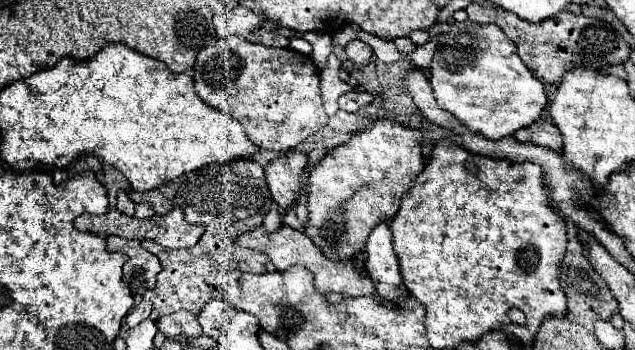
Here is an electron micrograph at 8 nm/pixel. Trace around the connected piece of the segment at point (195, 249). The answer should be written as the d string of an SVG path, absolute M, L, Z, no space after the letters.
M235 161L231 165L211 165L187 173L171 185L163 185L155 191L143 193L130 190L129 197L135 204L151 203L157 215L169 213L173 207L181 207L189 223L199 223L205 227L203 237L191 249L167 249L155 241L141 241L141 245L155 253L161 261L161 273L157 275L155 289L149 289L143 297L153 303L151 319L157 321L163 315L187 309L193 315L199 315L203 305L215 299L215 275L231 269L245 273L259 274L266 272L265 265L269 258L253 249L243 248L235 243L235 237L257 229L265 219L265 201L273 201L267 189L265 171L255 161Z

